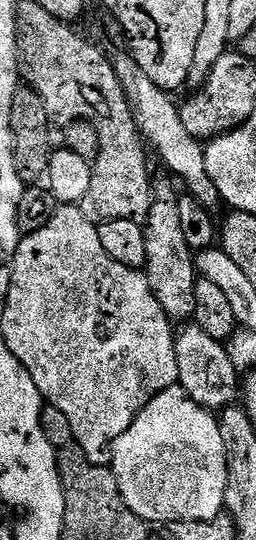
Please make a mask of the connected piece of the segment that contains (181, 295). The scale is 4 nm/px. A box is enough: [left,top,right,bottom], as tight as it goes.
[145,180,195,323]

